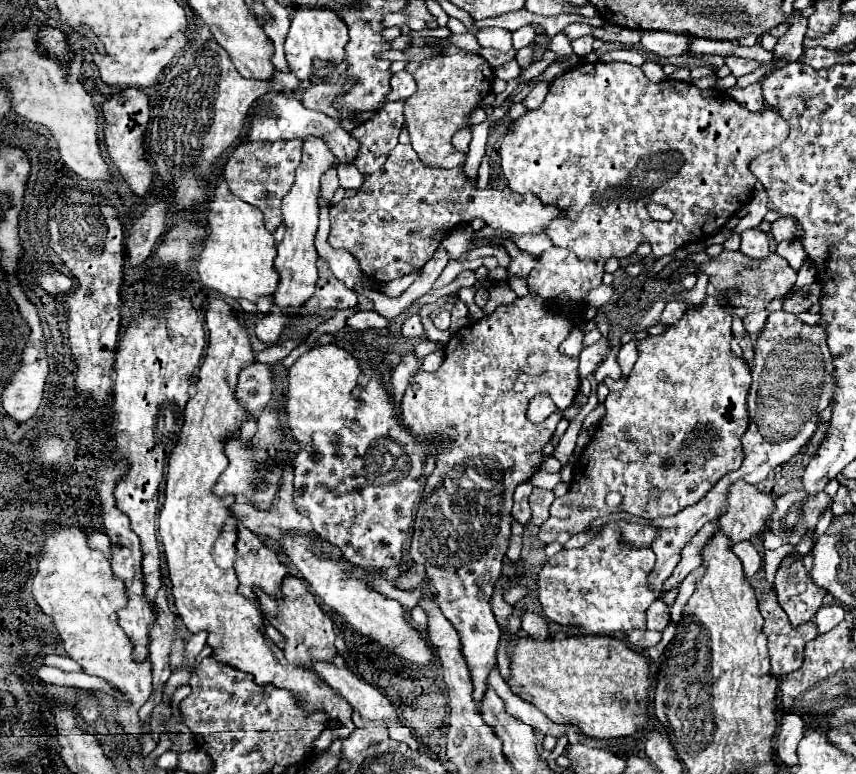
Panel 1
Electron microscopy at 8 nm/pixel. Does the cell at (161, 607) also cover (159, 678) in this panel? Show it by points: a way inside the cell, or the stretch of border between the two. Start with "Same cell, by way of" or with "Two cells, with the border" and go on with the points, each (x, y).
Same cell, by way of (164, 637), (158, 678)

